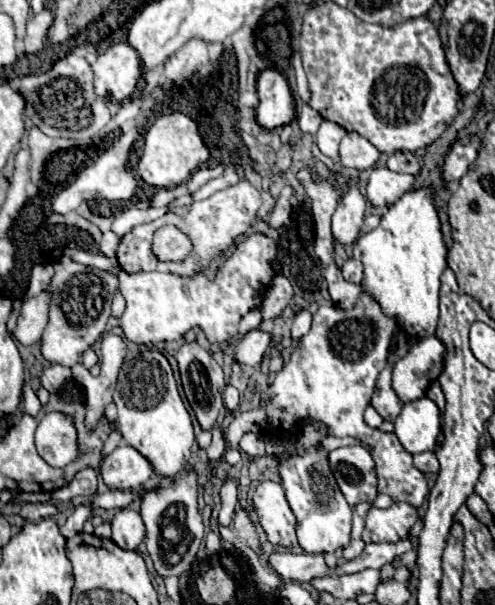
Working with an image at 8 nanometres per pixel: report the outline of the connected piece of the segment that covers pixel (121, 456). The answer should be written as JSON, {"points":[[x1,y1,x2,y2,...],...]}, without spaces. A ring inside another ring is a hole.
{"points":[[130,445,116,447,100,463,100,473,110,489,140,489,150,477,150,463]]}

